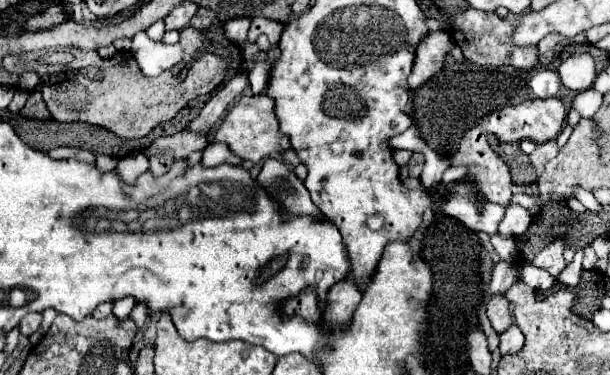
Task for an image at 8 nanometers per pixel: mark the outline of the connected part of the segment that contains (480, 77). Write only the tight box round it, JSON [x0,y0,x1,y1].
[412,54,528,158]

